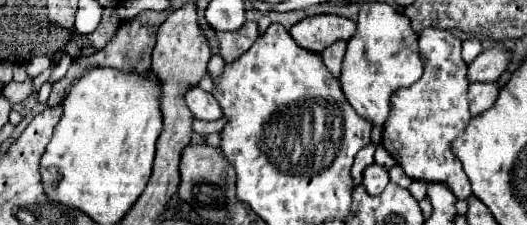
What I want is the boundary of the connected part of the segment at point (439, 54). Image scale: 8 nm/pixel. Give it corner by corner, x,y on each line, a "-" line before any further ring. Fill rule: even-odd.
425,28
419,34
419,48
421,48
421,60
425,64
423,76
411,84
409,88
397,88
393,92
391,100
391,114
389,120
383,124
383,146
385,150
397,160
397,164
405,170
405,174
413,180
423,180
423,182
441,182
449,186
449,190
459,198
469,198
471,196
471,184
469,178
463,172
461,162
449,152
449,142
457,138
463,128
469,122
469,102
467,102
467,64
461,58
461,38
455,36
451,30
441,30
441,28

